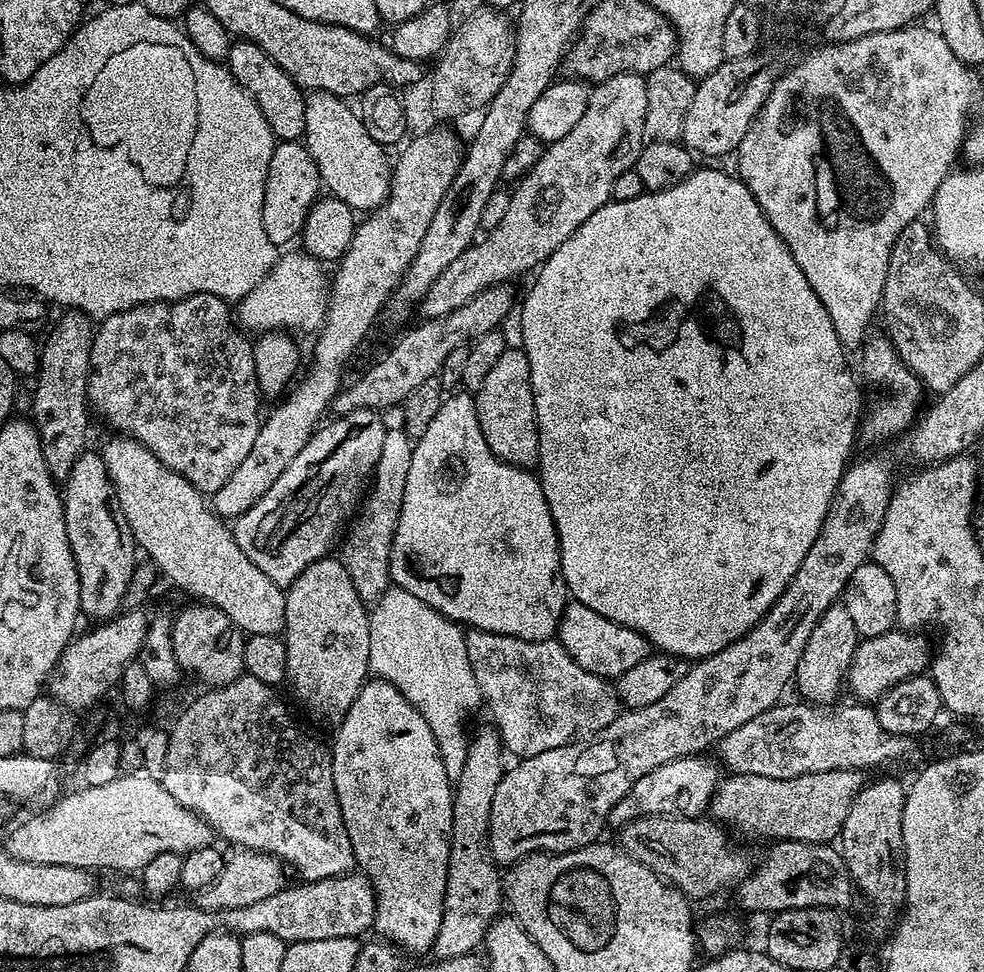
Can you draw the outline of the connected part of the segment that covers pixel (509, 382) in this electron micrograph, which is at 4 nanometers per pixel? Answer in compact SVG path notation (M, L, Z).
M505 347L502 358L490 369L490 374L482 381L482 386L475 389L476 409L478 410L478 422L482 426L482 434L490 446L490 450L500 460L507 464L517 464L520 468L529 470L537 467L540 458L540 439L538 438L538 426L536 425L536 407L534 406L534 394L530 382L530 362L523 347Z

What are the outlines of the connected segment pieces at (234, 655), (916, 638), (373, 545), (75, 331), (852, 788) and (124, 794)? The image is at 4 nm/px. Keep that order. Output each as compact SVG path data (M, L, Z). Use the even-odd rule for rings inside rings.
M194 602L190 608L175 613L172 621L172 637L174 638L174 658L178 658L178 666L182 670L188 668L196 672L204 686L219 686L234 682L245 675L244 642L245 633L233 624L232 619L222 610L211 604Z
M893 630L861 639L856 645L852 665L848 667L847 691L852 691L857 701L875 702L898 682L911 676L919 676L929 667L928 640L924 634L912 630Z
M387 430L381 457L370 479L370 487L343 537L344 549L338 553L349 572L354 589L365 602L379 600L380 595L390 587L390 546L394 542L394 530L402 514L402 494L406 494L406 474L410 474L413 443L413 437L404 430Z
M70 308L59 313L56 325L48 332L48 337L42 340L42 347L38 352L38 367L34 377L36 389L32 392L31 419L36 425L36 432L40 435L42 454L46 458L46 466L50 474L57 481L68 479L74 462L86 451L84 444L88 440L88 363L92 339L96 337L96 328L91 316L85 314L80 308Z
M830 770L802 774L798 778L762 778L758 774L728 774L712 795L710 816L733 833L765 836L768 842L797 840L811 844L832 844L850 814L850 806L866 783L863 771Z
M121 774L106 786L77 787L77 792L65 791L55 804L37 811L37 816L24 820L8 836L6 849L16 860L32 864L57 864L97 870L109 868L112 872L139 873L155 855L176 852L187 854L207 848L213 843L211 826L197 812L186 810L170 798L159 779L149 774Z

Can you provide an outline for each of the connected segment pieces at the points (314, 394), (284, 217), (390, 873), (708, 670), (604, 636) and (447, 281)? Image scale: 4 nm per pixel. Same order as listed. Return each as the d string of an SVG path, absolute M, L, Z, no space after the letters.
M451 127L432 128L429 132L424 132L421 136L413 135L399 149L400 157L395 157L392 169L392 185L388 191L388 196L384 199L381 208L375 212L365 215L357 223L356 233L348 247L348 253L338 262L340 268L334 272L334 279L330 284L330 297L328 300L328 313L324 316L324 323L318 330L315 337L316 345L312 348L312 369L308 372L308 377L297 383L295 388L287 395L287 398L273 410L272 413L263 417L258 438L254 438L254 447L250 449L250 454L246 454L246 459L240 463L238 470L217 492L211 493L210 507L217 516L225 521L232 522L244 511L250 510L252 506L273 486L274 482L281 477L286 466L294 461L298 452L302 450L318 428L321 427L326 413L334 397L336 397L342 387L340 379L344 376L344 367L348 364L348 359L356 352L356 347L368 336L368 331L376 324L376 319L387 309L388 301L392 298L392 293L404 279L406 270L410 262L414 262L414 256L418 254L418 248L422 246L422 238L426 238L426 230L430 230L430 218L434 218L434 210L438 210L438 202L442 202L442 194L450 190L450 182L454 182L456 171L460 169L462 159L462 144L460 140L451 132Z
M280 142L270 158L270 166L266 170L266 182L264 183L264 197L262 198L262 226L266 226L266 238L277 246L284 246L292 239L299 237L304 231L304 223L313 204L322 196L322 181L320 171L310 158L307 148L300 142Z
M372 678L365 683L360 693L354 699L353 705L350 706L348 713L344 720L341 720L338 727L335 729L336 737L330 740L330 751L332 754L332 773L334 774L334 786L336 787L336 793L338 794L338 802L340 803L340 809L342 810L342 818L346 822L346 830L350 834L350 842L352 843L352 853L356 859L359 871L363 875L367 876L368 881L372 883L372 888L376 891L376 918L374 921L374 932L377 932L377 937L383 938L387 943L395 946L397 949L408 952L426 952L426 954L432 952L432 943L438 938L438 926L442 926L442 910L444 909L444 895L446 894L446 878L448 877L448 859L450 858L450 842L452 841L452 798L454 795L453 781L446 778L446 766L442 762L440 757L440 751L438 750L438 742L434 736L434 730L430 730L430 726L426 722L426 718L422 718L422 714L418 714L418 710L405 698L402 693L396 689L393 684L387 684L386 681L379 678Z
M884 456L858 460L841 478L836 499L828 507L822 530L814 546L810 546L810 554L806 554L802 566L771 610L741 640L735 640L718 654L695 661L689 667L686 678L677 682L664 697L658 698L658 702L621 711L610 726L598 729L587 740L523 757L513 768L511 765L505 771L502 782L498 782L498 790L494 790L494 806L490 806L488 819L488 851L497 865L514 865L534 852L573 852L597 843L601 839L600 831L608 824L608 815L618 802L622 802L622 798L626 798L638 778L671 760L707 753L707 748L711 744L712 747L719 745L730 730L738 730L742 722L750 722L750 718L758 718L758 714L781 703L783 696L780 695L787 684L789 687L793 683L802 650L806 650L810 634L814 626L818 626L818 618L822 618L822 614L826 614L826 610L843 597L850 574L854 574L858 566L869 563L872 544L892 501L894 483L891 462Z
M569 599L568 605L564 608L558 639L566 654L570 654L570 658L574 658L574 662L578 662L582 670L590 670L590 674L605 678L626 674L626 670L638 666L638 662L642 662L650 655L648 639L642 634L610 622L610 618L602 618L602 614L590 610L590 606L582 606L582 602L574 599Z
M641 73L614 74L595 85L588 95L586 114L582 114L582 119L574 125L574 130L570 130L566 138L558 138L553 144L547 145L535 166L521 176L511 189L509 210L503 215L502 222L491 228L485 240L477 239L465 252L458 254L458 258L454 258L454 262L450 262L450 266L446 266L442 274L438 274L438 282L430 286L418 305L421 317L424 320L442 318L458 310L458 306L466 304L470 298L474 298L474 294L495 284L515 281L515 276L528 271L531 273L545 264L550 254L554 254L554 250L558 250L558 246L562 246L562 242L566 242L566 238L570 238L570 234L574 234L574 230L578 230L578 226L582 226L582 222L586 222L586 218L590 218L594 210L612 200L614 182L618 176L623 171L635 169L636 160L646 143L645 126L646 79Z

